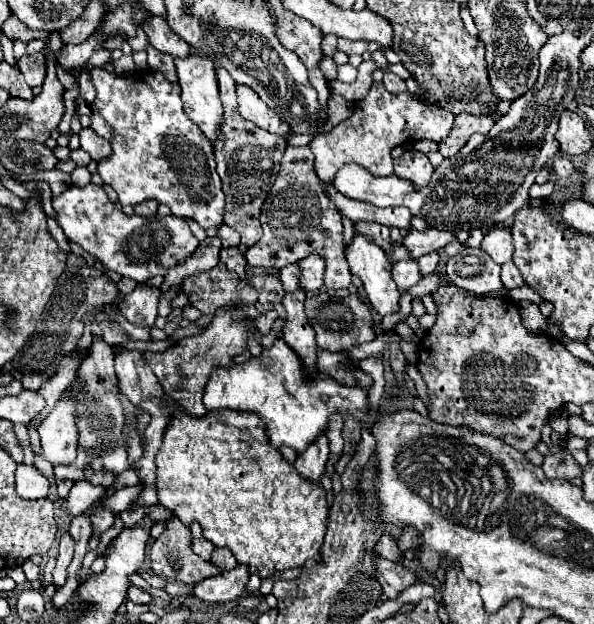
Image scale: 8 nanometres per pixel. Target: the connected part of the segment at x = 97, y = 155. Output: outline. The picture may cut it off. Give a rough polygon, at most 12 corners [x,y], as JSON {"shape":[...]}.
{"shape":[[92,128],[80,130],[80,148],[96,162],[110,154],[110,142]]}

